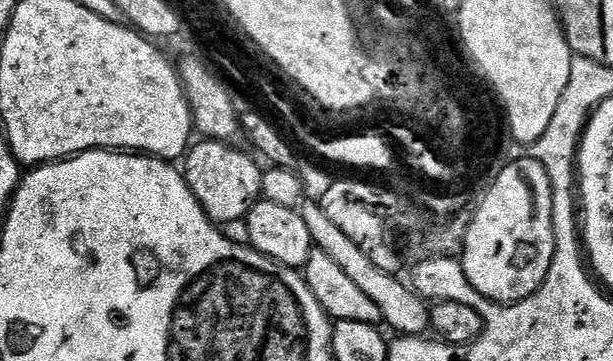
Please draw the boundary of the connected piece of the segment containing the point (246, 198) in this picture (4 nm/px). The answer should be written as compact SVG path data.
M211 140L198 142L182 159L184 182L190 188L190 192L214 224L247 218L252 205L262 198L260 189L264 170L259 166L261 163L247 149L239 150L241 148L239 145Z

